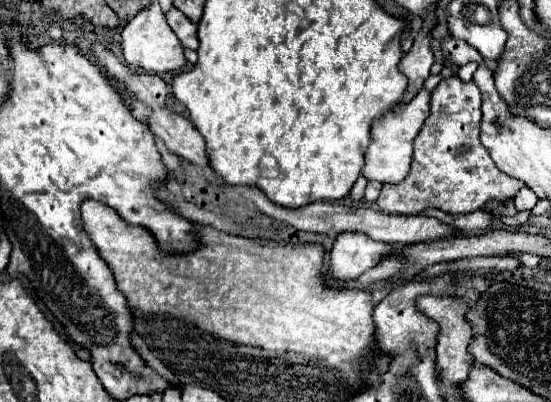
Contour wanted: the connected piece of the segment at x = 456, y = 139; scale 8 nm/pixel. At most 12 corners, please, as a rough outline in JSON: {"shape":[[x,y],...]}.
{"shape":[[480,90],[432,92],[412,170],[384,214],[480,210],[522,182],[480,144]]}

